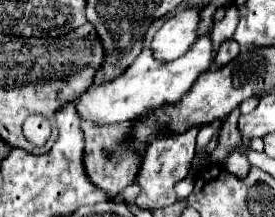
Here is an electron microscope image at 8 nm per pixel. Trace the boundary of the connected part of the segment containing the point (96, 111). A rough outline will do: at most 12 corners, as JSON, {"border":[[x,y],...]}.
{"border":[[207,35],[171,63],[151,49],[75,99],[111,125],[179,101],[213,63]]}

